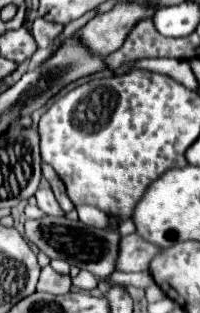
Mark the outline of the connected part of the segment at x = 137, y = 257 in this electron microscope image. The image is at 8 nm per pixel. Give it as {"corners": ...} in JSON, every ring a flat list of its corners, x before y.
{"corners":[[137,233,121,237,119,243,119,257,117,257,117,271,147,271,149,261,155,257,159,247,147,243]]}

